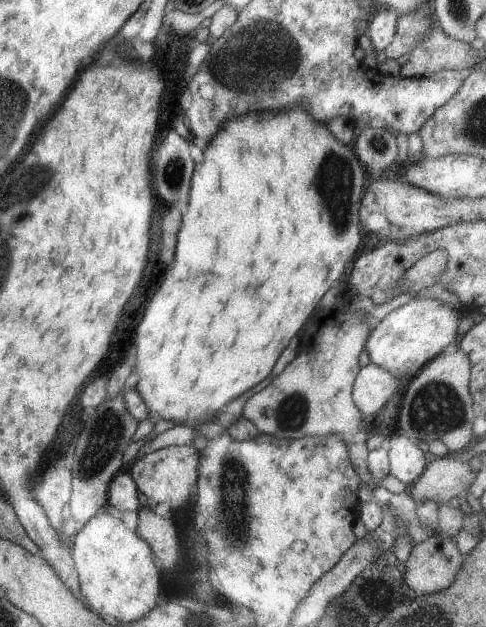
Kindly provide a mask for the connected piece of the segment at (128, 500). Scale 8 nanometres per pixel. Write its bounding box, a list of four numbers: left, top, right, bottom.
[107,473,139,512]

